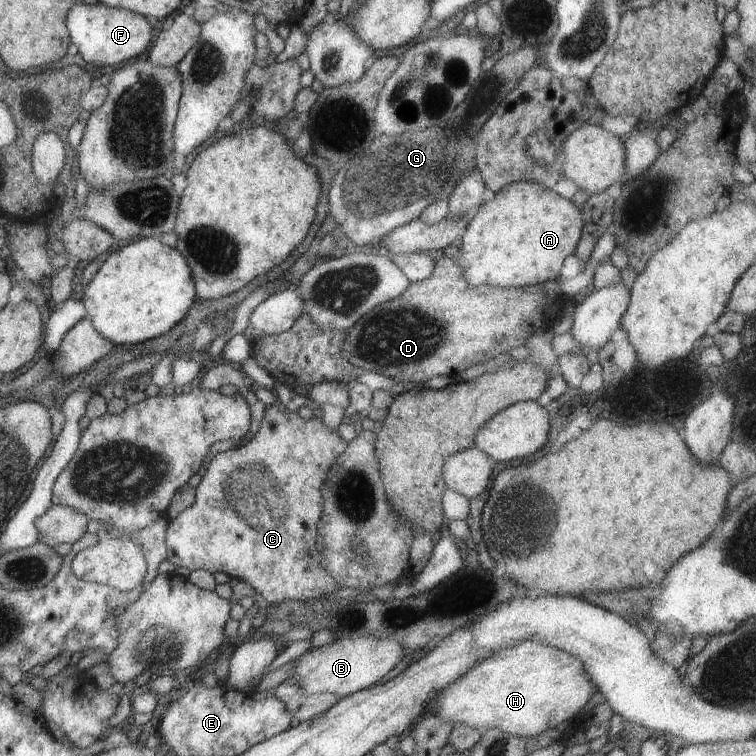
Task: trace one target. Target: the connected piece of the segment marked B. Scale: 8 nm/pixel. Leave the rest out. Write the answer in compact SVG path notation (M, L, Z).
M338 637L330 644L309 648L294 660L292 676L305 694L331 693L346 697L366 689L383 678L402 658L401 646L392 639L372 637Z

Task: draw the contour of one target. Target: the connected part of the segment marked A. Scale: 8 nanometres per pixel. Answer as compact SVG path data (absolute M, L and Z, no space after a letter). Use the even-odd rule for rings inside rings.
M519 180L507 184L494 194L493 200L481 203L472 214L461 236L459 256L465 260L465 270L463 270L465 281L473 287L488 285L505 289L555 282L563 260L576 250L581 228L581 214L571 200L561 197L537 182Z

